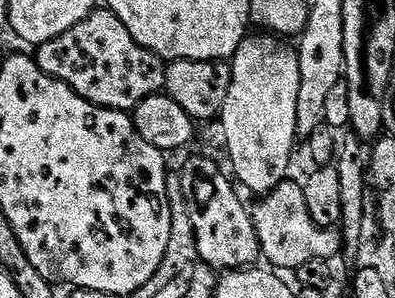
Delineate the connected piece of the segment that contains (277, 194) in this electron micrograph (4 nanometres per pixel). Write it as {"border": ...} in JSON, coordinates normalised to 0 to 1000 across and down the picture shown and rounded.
{"border":[[[727,597],[694,644],[678,648],[651,688],[638,688],[641,755],[651,762],[651,795],[661,815],[663,862],[684,872],[701,906],[732,899],[747,906],[767,893],[767,879],[790,872],[841,876],[843,859],[866,856],[868,792],[861,775],[813,765],[787,732],[777,705],[772,634],[742,597]]]}

